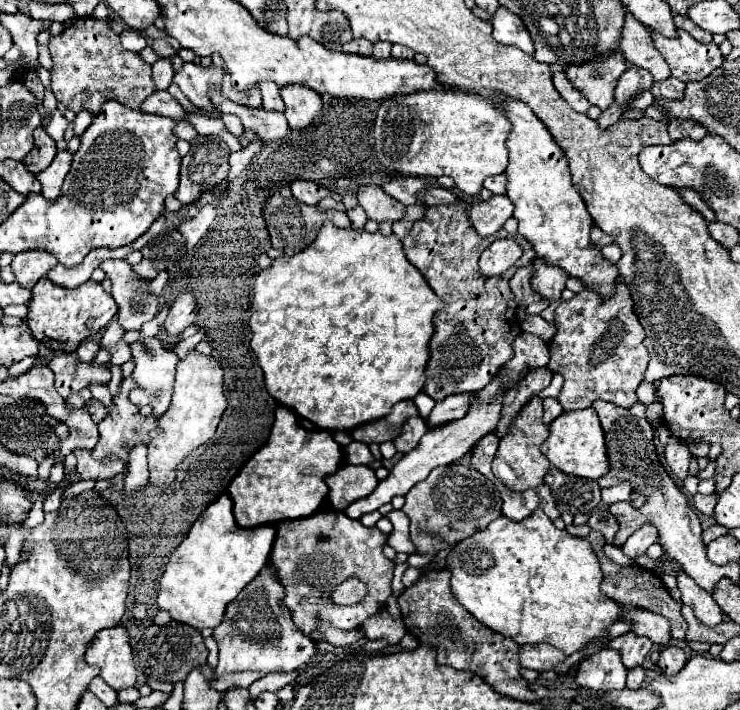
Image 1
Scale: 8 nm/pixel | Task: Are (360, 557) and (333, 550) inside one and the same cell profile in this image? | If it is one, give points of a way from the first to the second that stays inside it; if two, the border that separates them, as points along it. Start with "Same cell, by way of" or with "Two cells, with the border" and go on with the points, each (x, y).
Same cell, by way of (347, 555)

